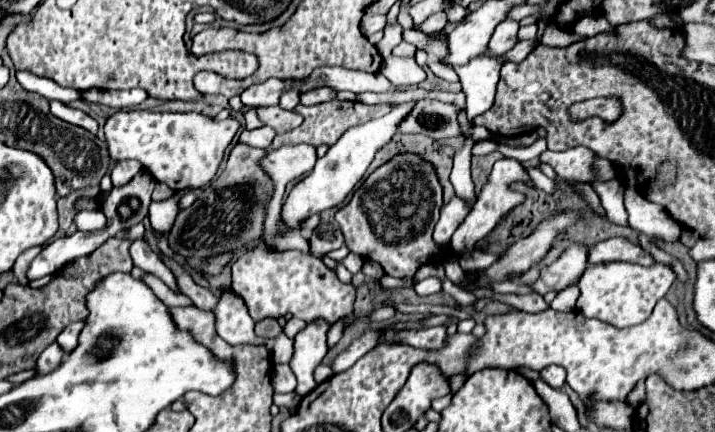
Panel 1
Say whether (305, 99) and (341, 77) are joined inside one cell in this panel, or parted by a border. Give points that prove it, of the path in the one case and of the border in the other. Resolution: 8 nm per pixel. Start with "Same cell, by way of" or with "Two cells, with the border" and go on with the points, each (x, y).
Two cells, with the border (300, 94), (302, 95), (312, 90), (317, 90), (318, 88), (331, 88), (331, 90), (338, 93)

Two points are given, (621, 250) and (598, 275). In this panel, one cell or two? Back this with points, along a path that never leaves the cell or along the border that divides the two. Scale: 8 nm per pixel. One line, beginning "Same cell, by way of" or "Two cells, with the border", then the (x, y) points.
Two cells, with the border (588, 267), (611, 262), (628, 262), (641, 266), (650, 266), (656, 262)

